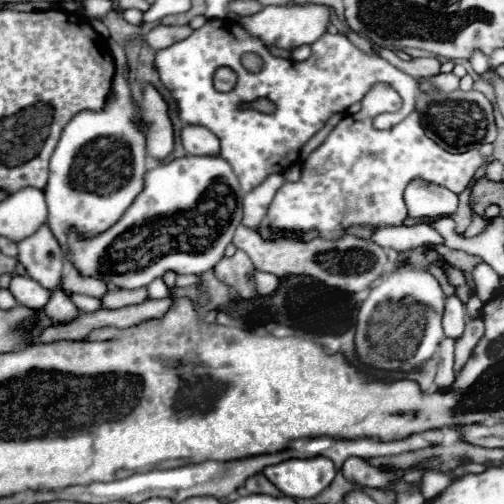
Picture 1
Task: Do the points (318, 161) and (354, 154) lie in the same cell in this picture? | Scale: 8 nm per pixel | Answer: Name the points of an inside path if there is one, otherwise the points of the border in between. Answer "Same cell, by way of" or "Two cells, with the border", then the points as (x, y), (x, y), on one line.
Same cell, by way of (328, 146)

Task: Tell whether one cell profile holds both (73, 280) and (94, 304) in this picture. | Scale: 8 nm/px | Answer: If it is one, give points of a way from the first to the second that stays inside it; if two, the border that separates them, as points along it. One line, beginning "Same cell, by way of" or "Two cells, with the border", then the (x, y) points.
Two cells, with the border (69, 296), (73, 295), (74, 293), (77, 293), (99, 298)

